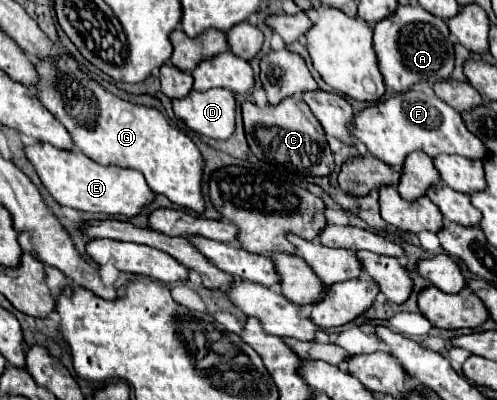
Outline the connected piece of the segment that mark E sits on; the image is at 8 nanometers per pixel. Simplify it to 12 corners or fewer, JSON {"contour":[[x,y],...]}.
{"contour":[[47,142],[23,148],[47,192],[127,218],[153,200],[137,170]]}

